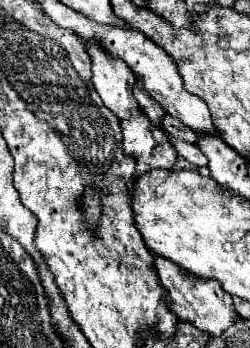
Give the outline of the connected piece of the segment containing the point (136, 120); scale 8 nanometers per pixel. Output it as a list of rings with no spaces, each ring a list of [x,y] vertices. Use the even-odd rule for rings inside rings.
[[[86,42],[86,50],[88,50],[88,56],[92,58],[92,86],[100,94],[106,108],[110,108],[120,118],[122,134],[124,134],[124,152],[136,158],[134,176],[140,176],[152,168],[170,170],[176,162],[176,150],[168,142],[164,132],[160,128],[152,126],[148,116],[142,110],[138,110],[138,104],[132,96],[132,88],[136,82],[136,76],[132,74],[132,70],[128,70],[128,66],[124,66],[124,62],[120,62],[120,58],[108,58],[108,54],[104,54],[104,50],[100,50],[100,46],[96,46],[94,42]]]

